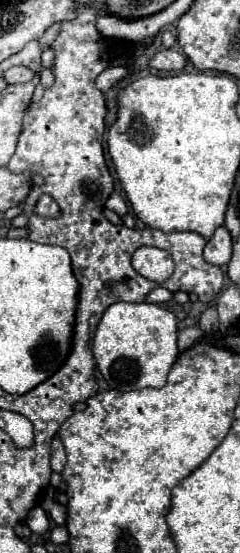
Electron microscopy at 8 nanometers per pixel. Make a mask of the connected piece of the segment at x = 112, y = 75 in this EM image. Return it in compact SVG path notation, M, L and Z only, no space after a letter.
M113 64L111 68L107 68L107 70L97 78L97 88L99 88L99 90L109 90L109 86L111 86L113 82L121 80L125 74L127 74L127 68L125 68L125 66Z

